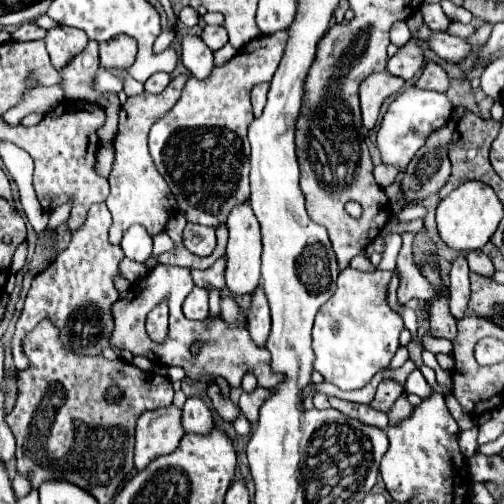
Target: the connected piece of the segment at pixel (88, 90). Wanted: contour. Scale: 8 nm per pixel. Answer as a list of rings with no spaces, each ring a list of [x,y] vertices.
[[[88,42],[88,48],[80,52],[80,56],[74,56],[66,68],[62,68],[62,90],[64,96],[70,100],[86,100],[86,102],[98,102],[106,100],[106,112],[108,118],[102,129],[98,130],[100,144],[104,145],[113,141],[118,128],[118,112],[120,112],[120,100],[116,92],[98,92],[94,88],[94,78],[100,68],[98,60],[98,42]]]

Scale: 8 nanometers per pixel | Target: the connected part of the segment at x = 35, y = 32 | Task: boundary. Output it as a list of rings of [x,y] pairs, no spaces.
[[[26,22],[26,24],[22,24],[14,34],[12,34],[12,38],[14,40],[18,40],[18,42],[28,42],[28,40],[40,40],[40,38],[44,37],[43,28],[38,28],[36,24],[32,24],[32,22]]]

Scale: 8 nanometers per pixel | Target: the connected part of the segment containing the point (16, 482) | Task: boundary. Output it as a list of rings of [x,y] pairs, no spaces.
[[[14,476],[14,480],[12,480],[12,486],[14,486],[14,492],[16,492],[16,496],[20,498],[20,496],[24,496],[24,494],[28,494],[28,490],[30,490],[30,480],[26,478],[26,476]]]

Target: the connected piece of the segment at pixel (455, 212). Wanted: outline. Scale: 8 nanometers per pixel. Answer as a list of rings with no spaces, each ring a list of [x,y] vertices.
[[[478,180],[460,184],[448,198],[444,198],[438,204],[438,210],[436,210],[438,232],[442,240],[456,252],[482,248],[496,232],[500,220],[502,220],[502,202],[498,200],[498,194],[488,184],[482,184]]]

